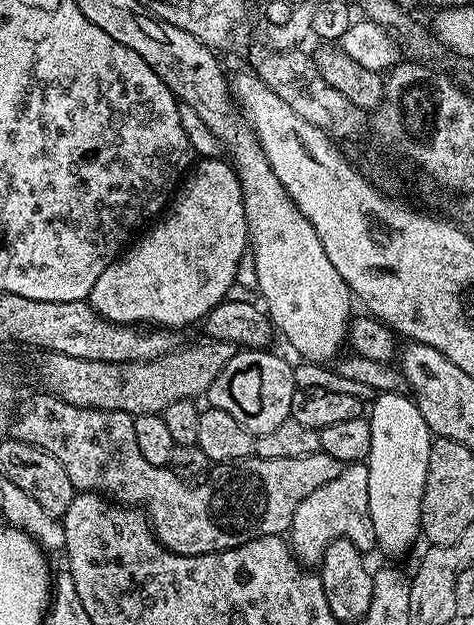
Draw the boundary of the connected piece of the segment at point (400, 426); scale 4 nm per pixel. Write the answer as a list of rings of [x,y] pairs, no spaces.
[[[402,391],[381,392],[373,400],[368,418],[372,429],[372,449],[365,464],[374,542],[379,552],[402,555],[414,542],[419,542],[422,533],[422,498],[428,477],[432,436],[424,417],[420,417],[415,400]]]

